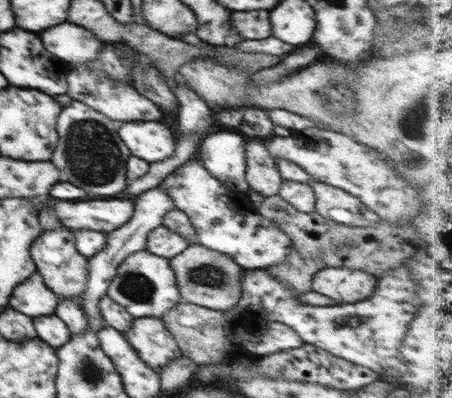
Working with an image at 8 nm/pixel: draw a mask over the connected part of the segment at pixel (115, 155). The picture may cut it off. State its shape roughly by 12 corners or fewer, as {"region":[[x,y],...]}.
{"region":[[73,100],[51,163],[61,181],[112,197],[129,184],[122,122]]}

